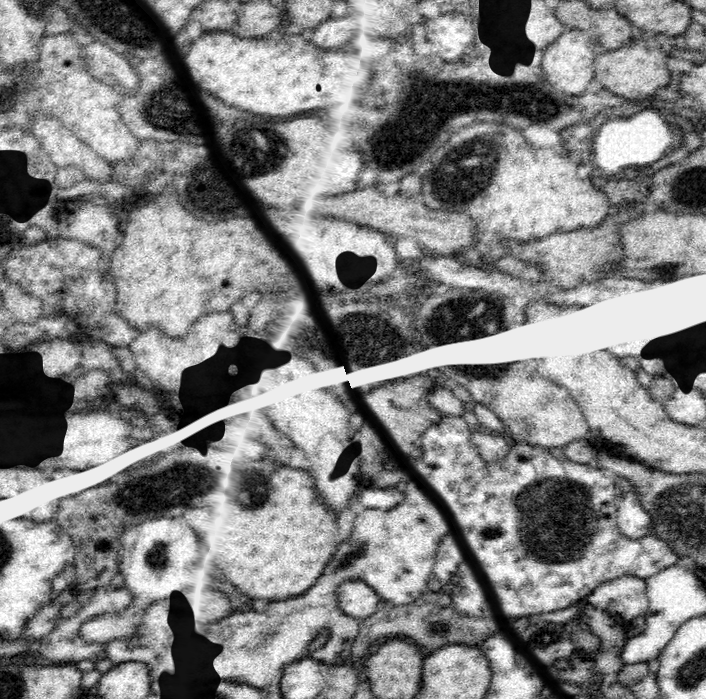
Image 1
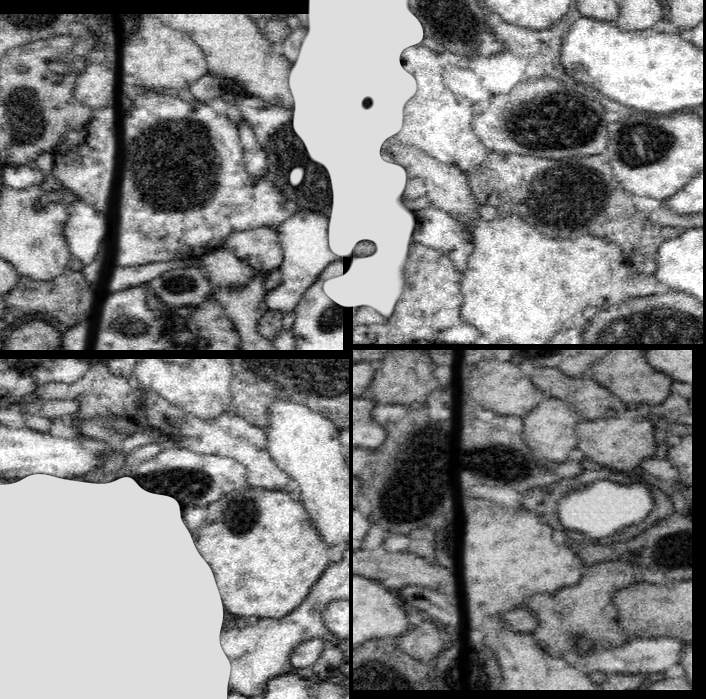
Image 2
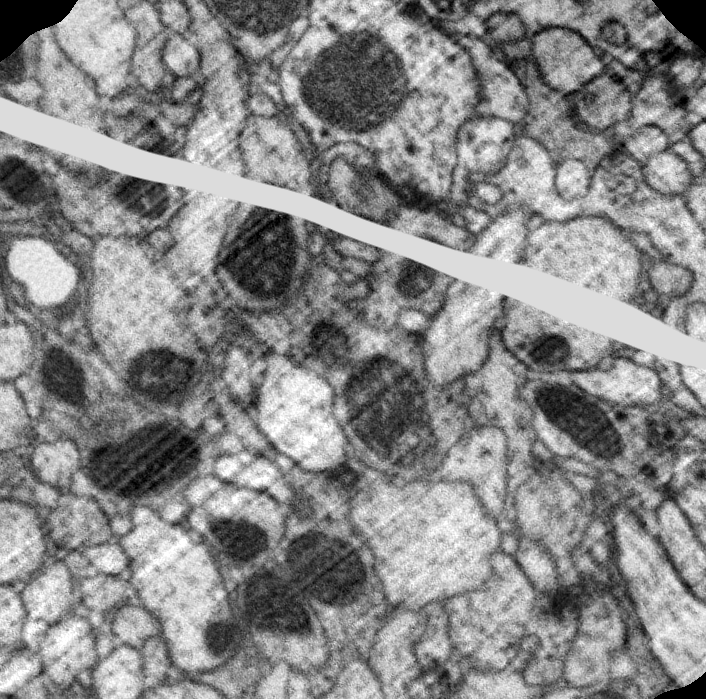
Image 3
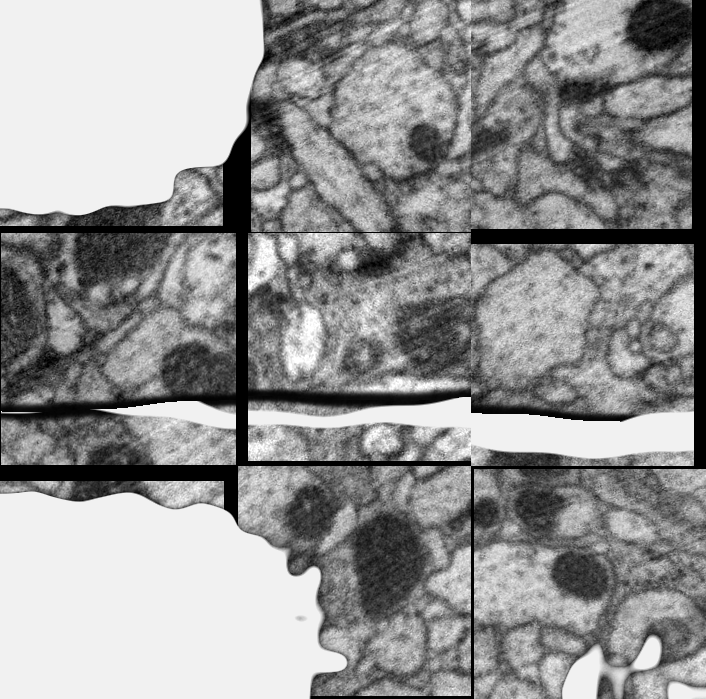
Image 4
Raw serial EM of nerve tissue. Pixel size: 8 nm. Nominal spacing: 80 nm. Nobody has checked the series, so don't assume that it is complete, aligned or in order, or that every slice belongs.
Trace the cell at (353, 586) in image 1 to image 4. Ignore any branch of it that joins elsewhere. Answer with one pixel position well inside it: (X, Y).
(299, 77)

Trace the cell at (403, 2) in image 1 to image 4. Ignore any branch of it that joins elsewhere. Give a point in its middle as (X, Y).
(399, 643)

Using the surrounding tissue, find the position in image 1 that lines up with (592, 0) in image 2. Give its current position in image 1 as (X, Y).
(211, 10)

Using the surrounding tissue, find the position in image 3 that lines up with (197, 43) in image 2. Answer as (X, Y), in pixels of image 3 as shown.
(238, 144)

